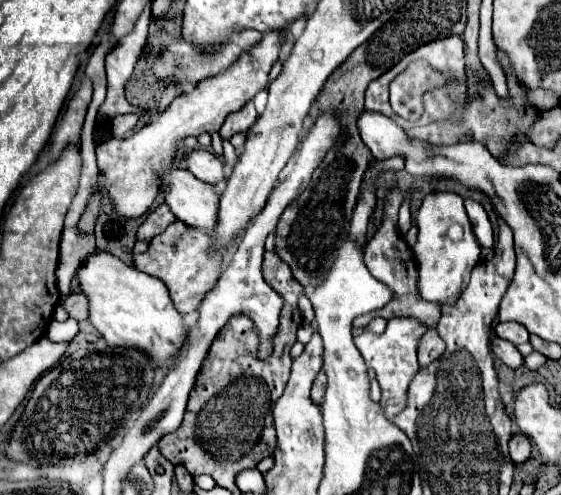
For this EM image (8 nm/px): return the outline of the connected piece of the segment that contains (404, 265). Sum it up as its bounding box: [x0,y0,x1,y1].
[354,186,440,328]

